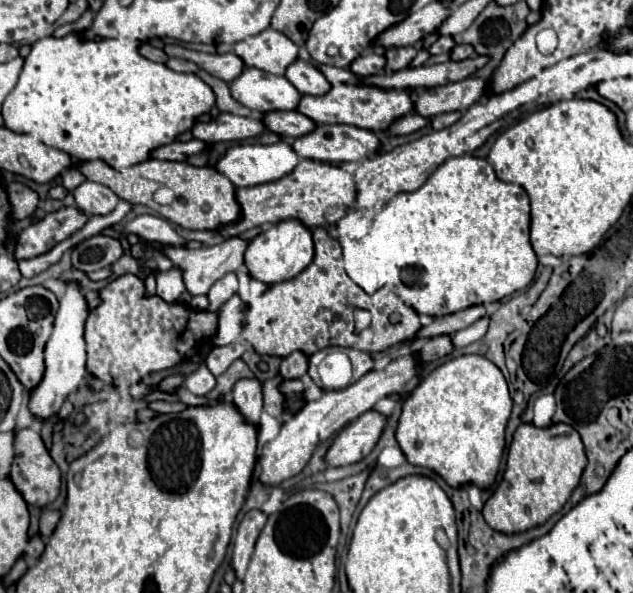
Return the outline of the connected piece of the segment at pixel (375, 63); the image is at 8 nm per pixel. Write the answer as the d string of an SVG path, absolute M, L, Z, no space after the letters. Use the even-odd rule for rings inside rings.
M369 52L369 54L361 54L353 64L351 64L351 72L365 78L365 76L375 76L381 74L385 70L385 56Z

